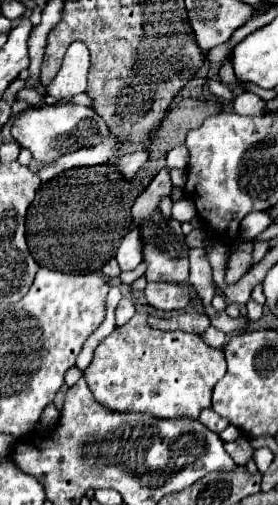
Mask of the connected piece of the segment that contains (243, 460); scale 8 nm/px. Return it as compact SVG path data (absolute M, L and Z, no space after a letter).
M239 436L235 442L225 442L225 450L239 466L245 466L253 458L253 452L255 452L249 440L245 440L245 436Z

